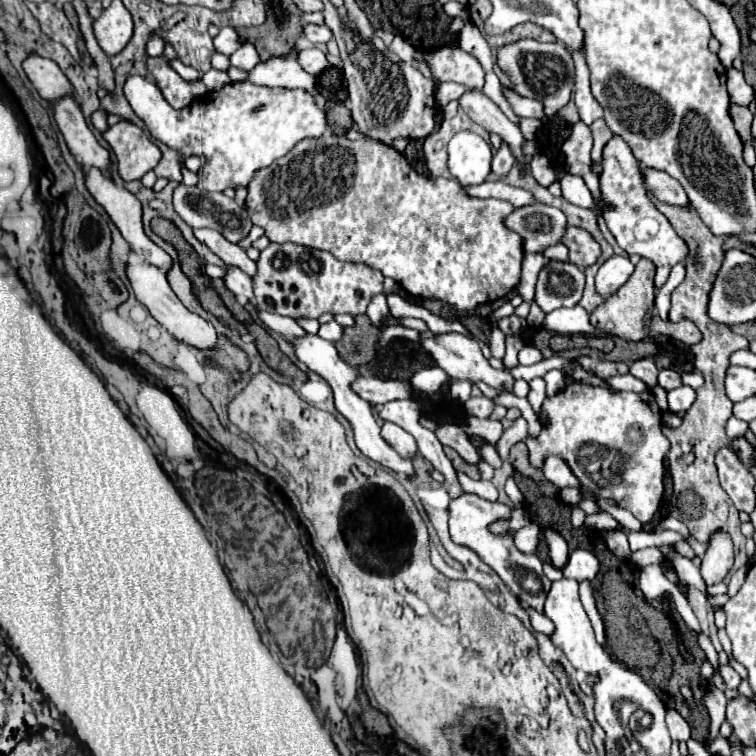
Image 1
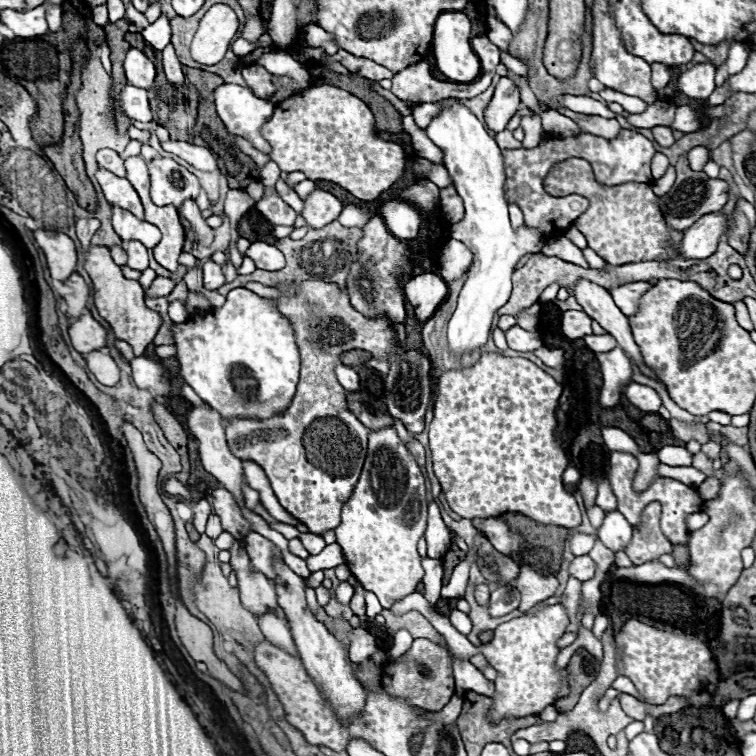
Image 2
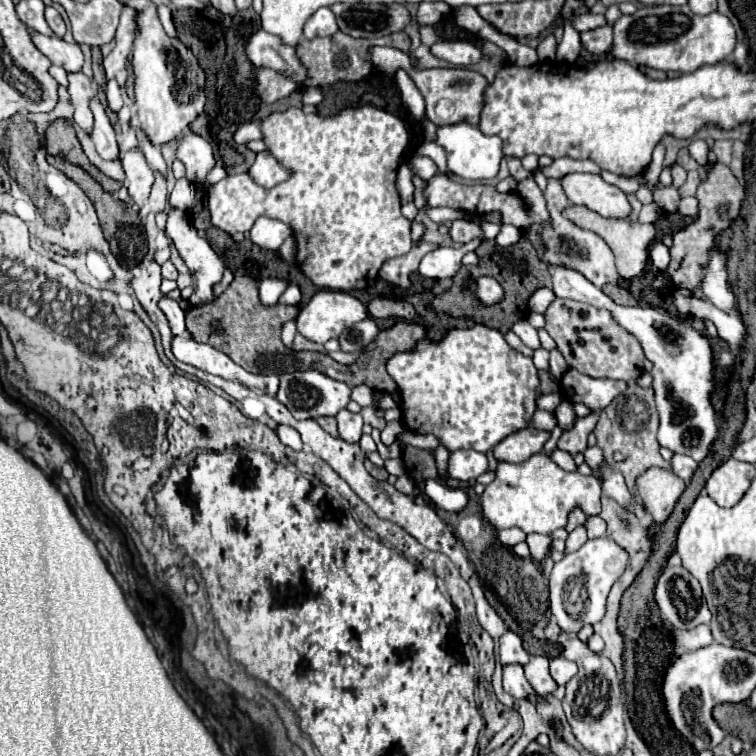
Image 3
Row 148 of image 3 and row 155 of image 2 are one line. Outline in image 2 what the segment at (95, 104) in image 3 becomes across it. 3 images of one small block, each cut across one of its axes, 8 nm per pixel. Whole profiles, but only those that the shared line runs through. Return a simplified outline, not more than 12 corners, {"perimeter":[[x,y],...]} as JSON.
{"perimeter":[[110,148],[100,150],[96,160],[104,170],[124,178],[124,160]]}

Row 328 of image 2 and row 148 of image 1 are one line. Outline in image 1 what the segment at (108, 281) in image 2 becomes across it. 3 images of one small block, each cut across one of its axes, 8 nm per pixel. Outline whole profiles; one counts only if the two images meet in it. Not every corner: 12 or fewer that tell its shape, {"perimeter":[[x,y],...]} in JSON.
{"perimeter":[[130,122],[104,132],[124,180],[140,180],[158,146]]}

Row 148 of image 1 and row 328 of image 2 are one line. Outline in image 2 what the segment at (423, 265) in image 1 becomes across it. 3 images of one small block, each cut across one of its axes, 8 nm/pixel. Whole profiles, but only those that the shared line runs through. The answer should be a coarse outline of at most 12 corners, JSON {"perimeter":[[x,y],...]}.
{"perimeter":[[278,282],[300,382],[284,414],[232,420],[234,456],[320,534],[370,434],[348,410],[342,352],[400,352],[384,314],[334,282]]}

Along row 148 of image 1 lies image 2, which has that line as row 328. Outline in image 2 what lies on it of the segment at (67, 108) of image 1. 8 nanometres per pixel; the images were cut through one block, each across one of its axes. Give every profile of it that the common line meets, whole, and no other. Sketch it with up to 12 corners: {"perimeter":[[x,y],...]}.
{"perimeter":[[90,314],[72,320],[72,346],[90,354],[106,346],[106,328]]}

